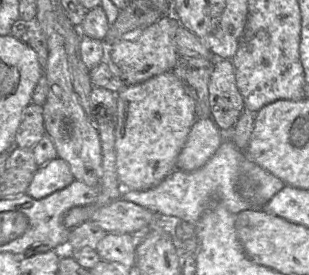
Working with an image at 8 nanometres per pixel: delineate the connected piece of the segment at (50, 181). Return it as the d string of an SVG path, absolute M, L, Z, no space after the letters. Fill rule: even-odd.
M57 157L38 168L26 194L40 200L67 187L74 180L67 162Z

